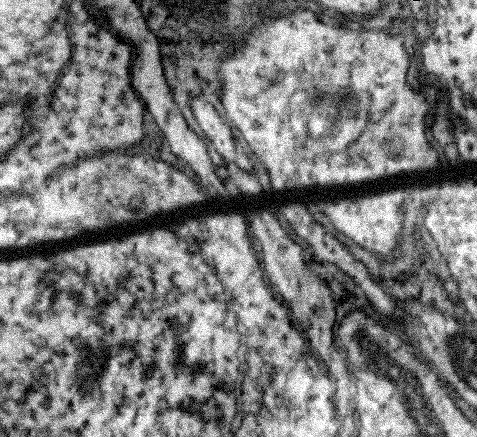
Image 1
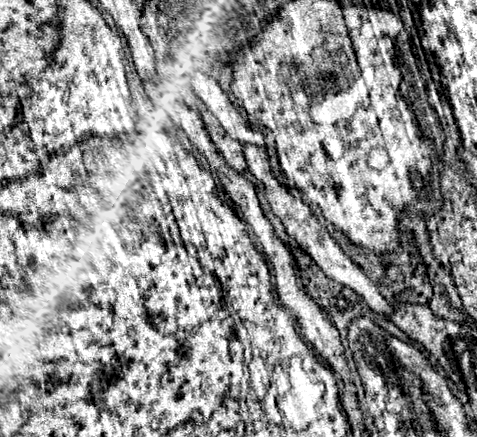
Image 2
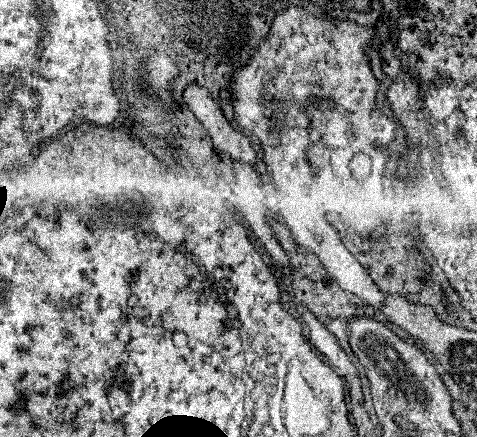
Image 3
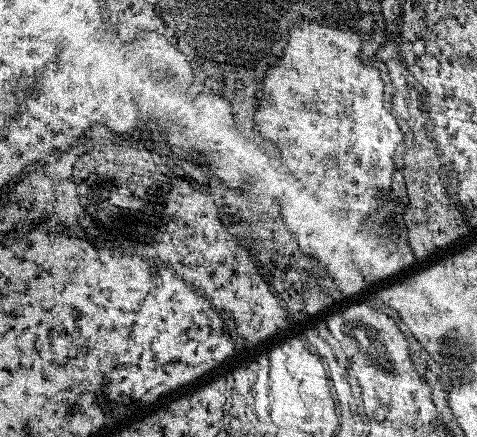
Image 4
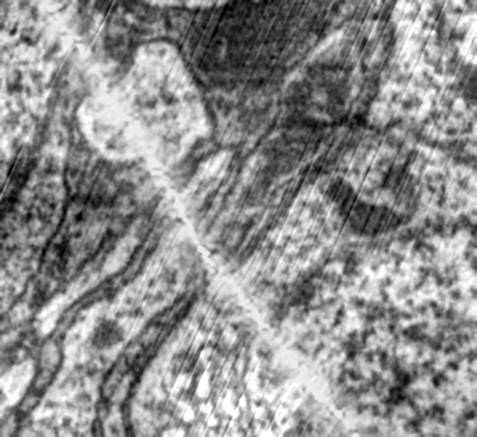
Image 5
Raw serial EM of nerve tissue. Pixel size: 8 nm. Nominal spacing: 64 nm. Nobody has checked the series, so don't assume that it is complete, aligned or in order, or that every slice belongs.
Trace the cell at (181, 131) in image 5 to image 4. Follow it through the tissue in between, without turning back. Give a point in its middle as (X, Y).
(325, 108)

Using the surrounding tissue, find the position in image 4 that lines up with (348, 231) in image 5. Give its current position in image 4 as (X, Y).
(153, 244)

